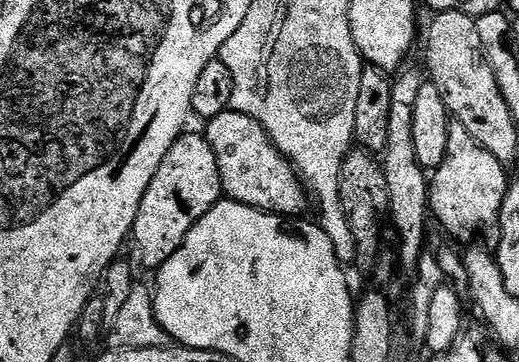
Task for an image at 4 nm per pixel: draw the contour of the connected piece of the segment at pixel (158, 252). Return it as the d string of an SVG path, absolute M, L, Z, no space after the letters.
M191 130L185 131L170 146L166 158L162 158L162 166L154 174L150 186L140 203L140 209L136 215L136 221L132 227L131 243L136 243L136 252L140 255L140 260L151 270L158 270L168 259L182 246L186 234L192 229L210 209L219 204L222 199L222 189L220 187L220 171L214 150L210 146L207 135Z

